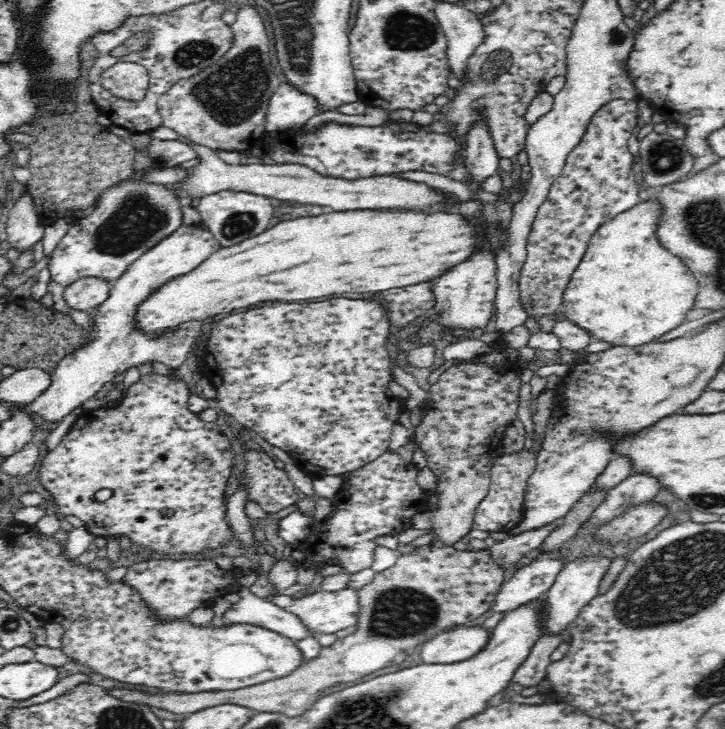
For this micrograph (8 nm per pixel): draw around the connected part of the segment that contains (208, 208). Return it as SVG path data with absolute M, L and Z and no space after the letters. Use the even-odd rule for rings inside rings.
M224 191L204 196L204 198L200 198L196 209L201 216L201 222L208 226L208 230L222 248L236 246L248 238L262 234L268 228L268 221L277 215L272 214L274 208L271 206L269 198L249 192Z

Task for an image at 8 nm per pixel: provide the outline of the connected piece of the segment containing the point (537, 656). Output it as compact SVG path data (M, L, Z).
M562 634L560 636L541 636L536 641L524 662L518 666L512 675L512 684L522 684L524 687L532 687L539 684L547 676L547 668L552 664L550 655L564 642Z

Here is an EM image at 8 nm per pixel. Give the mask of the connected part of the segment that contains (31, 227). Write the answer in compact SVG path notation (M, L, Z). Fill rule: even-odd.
M25 191L13 203L7 220L7 240L10 246L19 253L25 253L28 248L43 238L44 228L38 218L33 198Z

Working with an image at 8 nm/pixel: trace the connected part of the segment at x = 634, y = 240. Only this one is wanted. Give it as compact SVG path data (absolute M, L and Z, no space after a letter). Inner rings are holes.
M649 193L636 205L598 228L563 292L565 319L585 330L592 340L610 346L645 345L678 328L694 307L699 289L684 262L662 252L655 236L660 205Z

